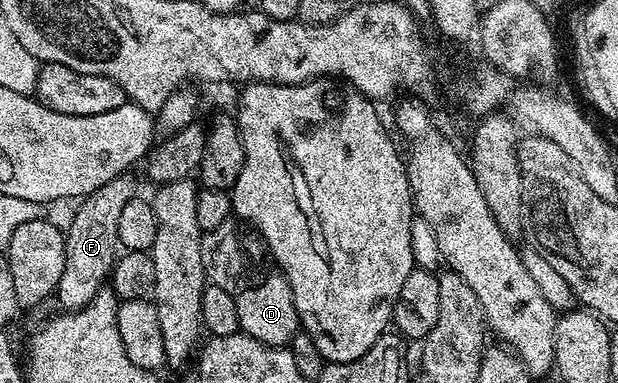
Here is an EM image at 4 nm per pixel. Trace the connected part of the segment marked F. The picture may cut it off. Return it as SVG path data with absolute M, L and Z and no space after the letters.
M131 176L116 177L110 183L98 187L79 202L72 222L66 225L64 246L66 247L66 267L58 283L54 297L60 300L60 309L75 311L82 309L94 299L94 295L109 280L112 267L118 256L118 219L122 207L130 203L137 192Z

